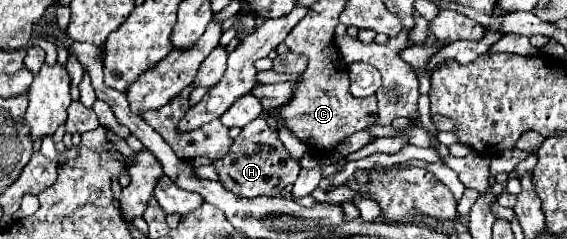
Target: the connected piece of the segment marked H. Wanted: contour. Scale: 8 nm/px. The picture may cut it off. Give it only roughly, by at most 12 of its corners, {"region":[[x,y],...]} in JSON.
{"region":[[262,115],[214,161],[226,189],[276,197],[300,163]]}

